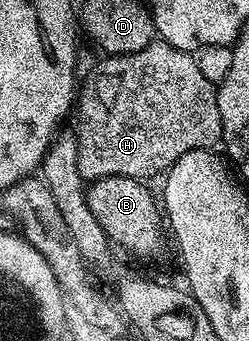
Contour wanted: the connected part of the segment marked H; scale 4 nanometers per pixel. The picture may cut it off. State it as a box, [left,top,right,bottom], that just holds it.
[76,39,222,182]

